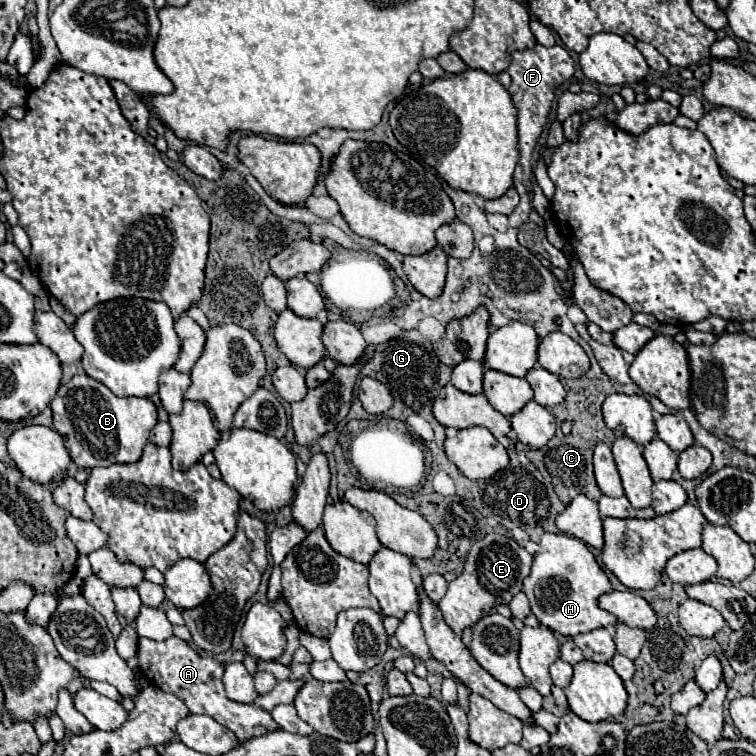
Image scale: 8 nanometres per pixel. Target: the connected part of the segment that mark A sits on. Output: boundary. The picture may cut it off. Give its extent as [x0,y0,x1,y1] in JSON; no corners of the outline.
[136,636,278,742]

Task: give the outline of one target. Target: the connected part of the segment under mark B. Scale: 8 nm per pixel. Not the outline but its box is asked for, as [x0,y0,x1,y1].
[50,374,156,468]

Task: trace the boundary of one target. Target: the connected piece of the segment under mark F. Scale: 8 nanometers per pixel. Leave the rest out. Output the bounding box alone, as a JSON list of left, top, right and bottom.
[508,44,574,218]

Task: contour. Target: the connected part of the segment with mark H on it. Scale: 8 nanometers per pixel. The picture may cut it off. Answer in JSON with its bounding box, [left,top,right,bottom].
[524,534,616,636]

